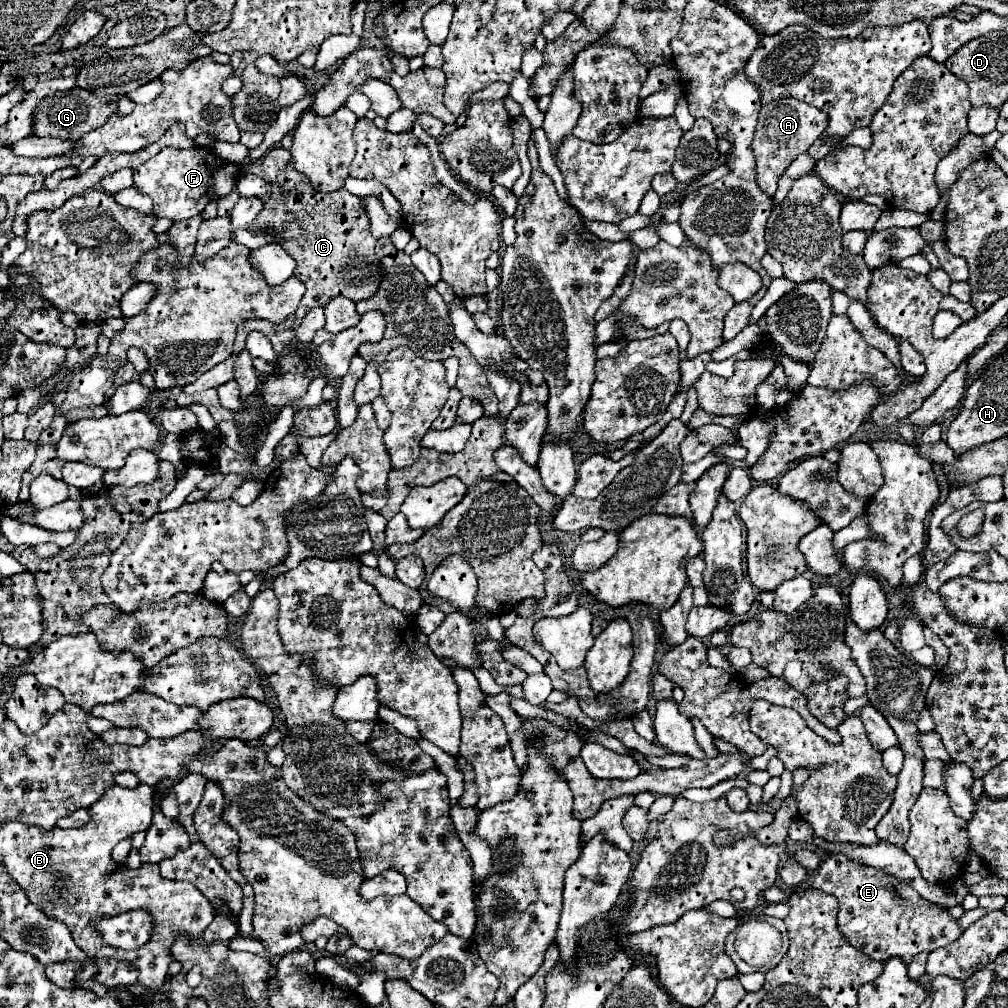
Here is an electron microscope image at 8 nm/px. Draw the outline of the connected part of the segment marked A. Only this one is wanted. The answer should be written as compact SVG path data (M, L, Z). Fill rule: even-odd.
M787 98L787 100L775 100L775 104L767 104L759 112L759 122L753 138L753 152L757 158L755 178L759 188L773 198L777 192L777 182L781 174L787 170L787 166L825 132L829 122L829 116L825 112L819 112L815 106L809 106L801 100Z

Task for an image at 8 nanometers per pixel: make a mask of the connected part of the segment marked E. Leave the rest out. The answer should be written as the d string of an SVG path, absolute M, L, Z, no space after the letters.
M843 854L827 856L825 862L821 862L813 888L833 894L839 900L839 930L851 946L879 962L899 956L909 964L915 954L947 946L963 932L947 910L933 908L905 880L889 876L877 868L861 866Z

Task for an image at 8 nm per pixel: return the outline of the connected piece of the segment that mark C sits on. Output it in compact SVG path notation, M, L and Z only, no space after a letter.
M271 148L261 160L249 164L253 174L273 184L273 196L277 200L267 200L263 210L259 212L257 220L247 226L251 232L271 232L275 236L275 242L281 244L287 254L293 256L297 262L295 276L307 286L307 292L291 320L283 324L269 324L267 320L251 318L239 324L237 336L235 336L235 354L245 346L245 338L249 332L257 330L263 332L277 354L283 352L283 348L295 338L297 324L305 318L305 314L315 308L323 306L335 296L349 298L353 302L367 300L369 296L375 296L379 290L379 270L377 270L377 256L375 256L375 238L369 232L369 218L361 204L359 196L349 194L345 188L321 194L315 188L309 186L309 180L295 172L291 164L291 152L285 148Z

